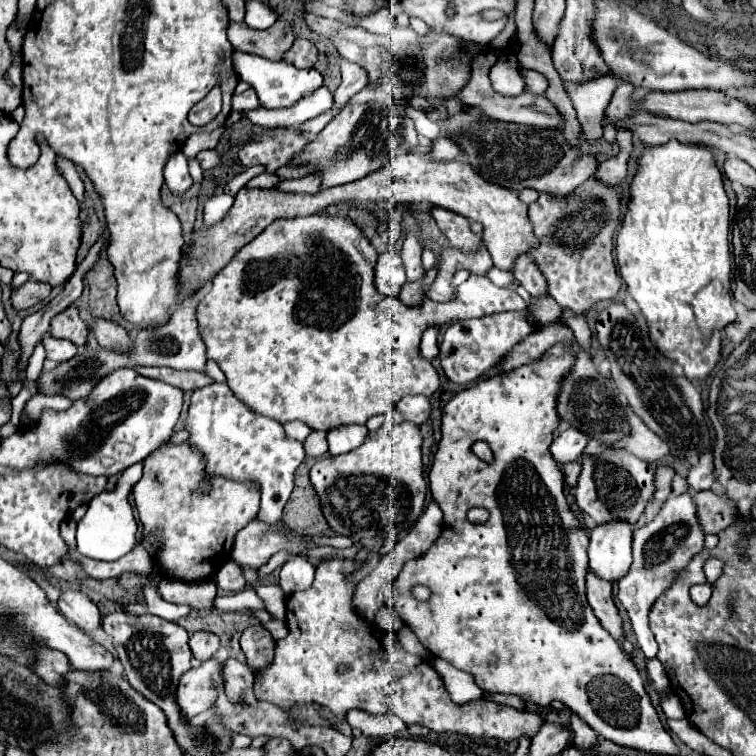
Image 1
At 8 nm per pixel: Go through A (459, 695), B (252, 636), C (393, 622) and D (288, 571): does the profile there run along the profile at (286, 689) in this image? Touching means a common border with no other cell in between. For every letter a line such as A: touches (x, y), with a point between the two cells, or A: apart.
A: touches (446, 691)
B: touches (271, 660)
C: touches (385, 630)
D: touches (306, 589)

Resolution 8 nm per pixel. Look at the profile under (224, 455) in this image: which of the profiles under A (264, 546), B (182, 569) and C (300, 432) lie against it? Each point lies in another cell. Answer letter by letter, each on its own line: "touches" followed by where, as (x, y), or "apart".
A: touches (281, 532)
B: touches (244, 482)
C: touches (288, 437)

